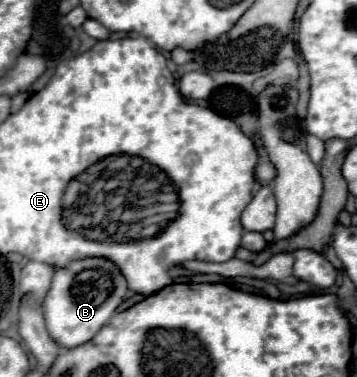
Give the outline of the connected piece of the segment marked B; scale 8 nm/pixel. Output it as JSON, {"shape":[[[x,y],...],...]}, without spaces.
{"shape":[[[85,257],[57,269],[51,289],[47,291],[43,301],[45,323],[51,339],[61,347],[77,347],[87,343],[111,319],[115,309],[123,303],[125,293],[125,277],[109,259]]]}

